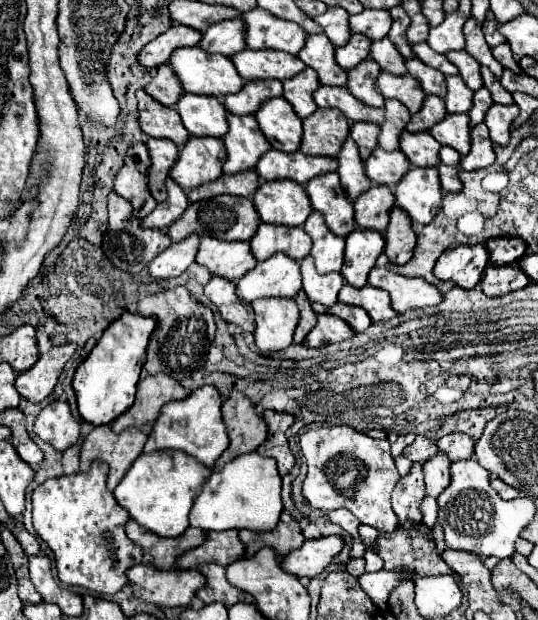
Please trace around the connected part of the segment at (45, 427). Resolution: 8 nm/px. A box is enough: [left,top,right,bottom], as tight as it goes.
[34,400,80,450]

